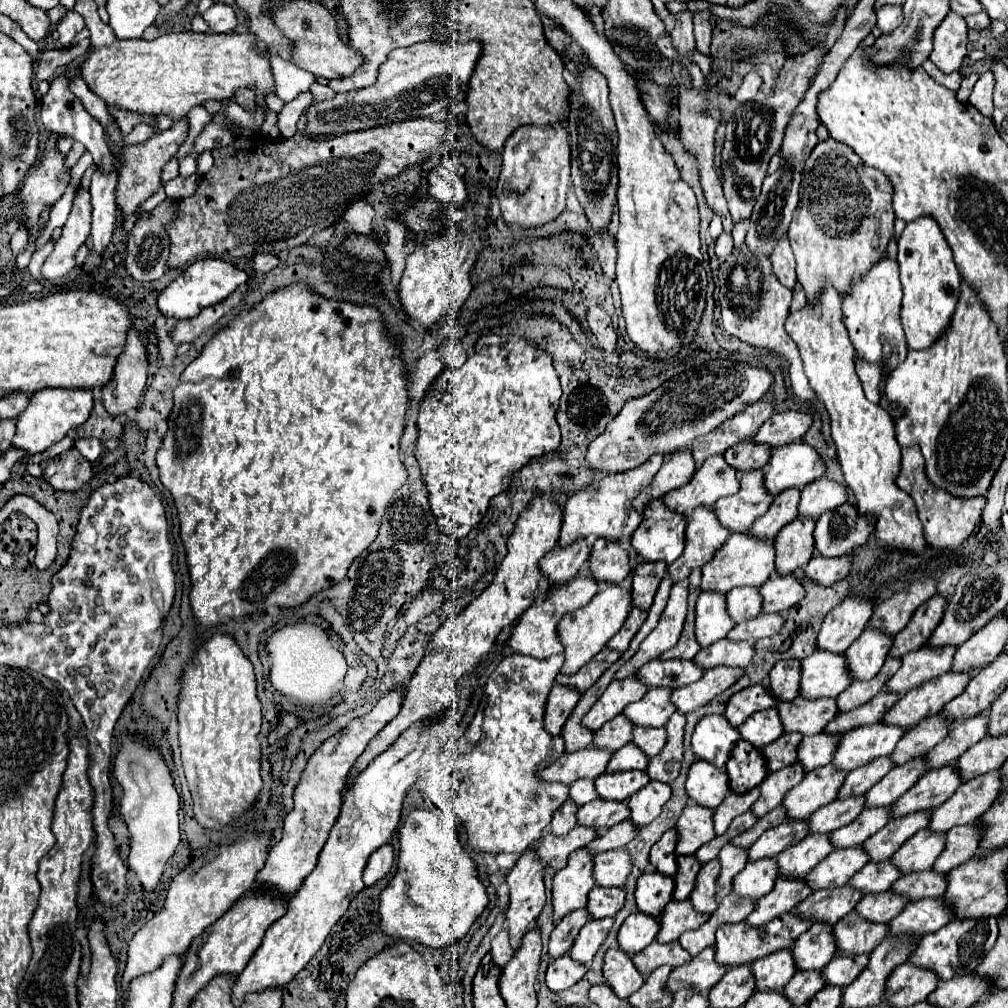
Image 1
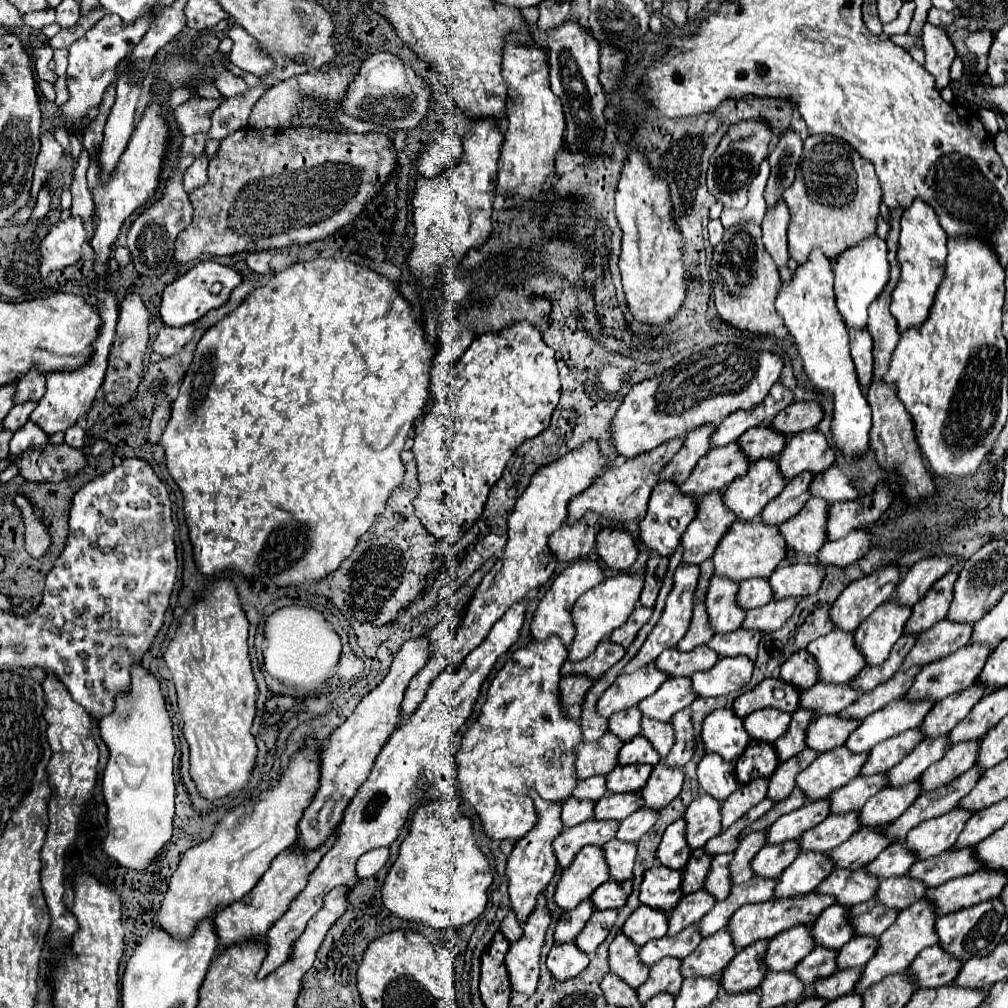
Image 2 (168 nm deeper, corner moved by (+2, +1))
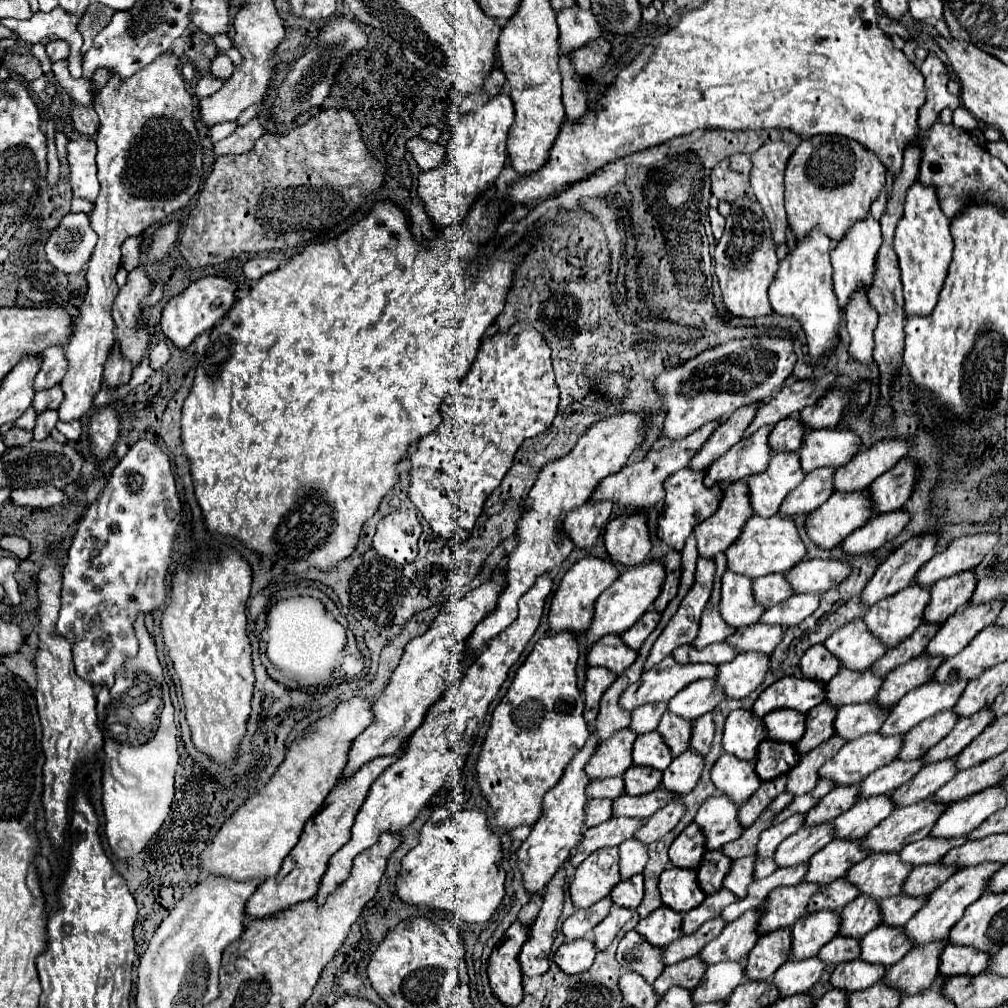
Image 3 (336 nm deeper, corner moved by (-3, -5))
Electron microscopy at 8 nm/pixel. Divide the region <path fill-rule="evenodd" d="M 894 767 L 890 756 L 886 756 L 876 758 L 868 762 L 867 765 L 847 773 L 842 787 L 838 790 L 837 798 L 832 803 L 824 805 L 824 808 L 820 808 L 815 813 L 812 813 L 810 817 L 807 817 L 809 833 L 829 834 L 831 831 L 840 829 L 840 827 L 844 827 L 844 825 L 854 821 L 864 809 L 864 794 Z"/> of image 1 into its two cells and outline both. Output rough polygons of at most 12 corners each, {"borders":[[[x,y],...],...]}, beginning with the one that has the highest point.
{"borders":[[[876,758],[846,774],[837,799],[864,796],[894,767]],[[864,796],[835,799],[807,817],[809,833],[854,821]]]}

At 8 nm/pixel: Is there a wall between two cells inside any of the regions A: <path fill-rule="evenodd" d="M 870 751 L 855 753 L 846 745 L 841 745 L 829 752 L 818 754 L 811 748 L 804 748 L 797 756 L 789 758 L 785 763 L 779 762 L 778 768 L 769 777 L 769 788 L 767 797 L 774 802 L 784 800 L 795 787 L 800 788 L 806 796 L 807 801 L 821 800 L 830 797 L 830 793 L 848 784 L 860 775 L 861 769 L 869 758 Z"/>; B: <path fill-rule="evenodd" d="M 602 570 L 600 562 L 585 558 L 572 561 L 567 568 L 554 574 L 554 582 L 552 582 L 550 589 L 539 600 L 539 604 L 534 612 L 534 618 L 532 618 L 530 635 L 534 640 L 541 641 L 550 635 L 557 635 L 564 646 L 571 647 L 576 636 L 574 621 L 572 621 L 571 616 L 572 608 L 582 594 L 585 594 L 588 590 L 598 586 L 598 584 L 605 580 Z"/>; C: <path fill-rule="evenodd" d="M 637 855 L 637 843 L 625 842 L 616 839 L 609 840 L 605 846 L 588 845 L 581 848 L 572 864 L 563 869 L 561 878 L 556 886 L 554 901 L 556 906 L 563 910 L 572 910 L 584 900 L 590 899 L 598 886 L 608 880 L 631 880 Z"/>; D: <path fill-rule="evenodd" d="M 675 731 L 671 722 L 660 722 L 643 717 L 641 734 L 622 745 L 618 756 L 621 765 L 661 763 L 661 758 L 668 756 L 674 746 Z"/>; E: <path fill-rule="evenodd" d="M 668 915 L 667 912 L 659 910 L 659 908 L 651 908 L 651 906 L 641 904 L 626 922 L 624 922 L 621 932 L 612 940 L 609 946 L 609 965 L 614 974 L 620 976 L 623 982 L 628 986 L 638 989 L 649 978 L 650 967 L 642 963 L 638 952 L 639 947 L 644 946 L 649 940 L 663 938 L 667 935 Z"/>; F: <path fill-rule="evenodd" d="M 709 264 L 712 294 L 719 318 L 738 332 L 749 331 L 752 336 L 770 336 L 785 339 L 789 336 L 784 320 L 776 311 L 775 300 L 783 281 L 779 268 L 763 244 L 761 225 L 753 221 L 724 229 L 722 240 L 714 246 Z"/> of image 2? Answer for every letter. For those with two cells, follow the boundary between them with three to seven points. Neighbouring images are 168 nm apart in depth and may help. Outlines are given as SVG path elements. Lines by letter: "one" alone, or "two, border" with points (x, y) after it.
A: two, border (818, 754), (795, 778), (797, 786)
B: one
C: two, border (603, 847), (602, 854), (605, 857), (610, 879)
D: two, border (641, 734), (651, 743), (654, 750), (661, 757)
E: two, border (621, 930), (629, 939), (638, 947)
F: one

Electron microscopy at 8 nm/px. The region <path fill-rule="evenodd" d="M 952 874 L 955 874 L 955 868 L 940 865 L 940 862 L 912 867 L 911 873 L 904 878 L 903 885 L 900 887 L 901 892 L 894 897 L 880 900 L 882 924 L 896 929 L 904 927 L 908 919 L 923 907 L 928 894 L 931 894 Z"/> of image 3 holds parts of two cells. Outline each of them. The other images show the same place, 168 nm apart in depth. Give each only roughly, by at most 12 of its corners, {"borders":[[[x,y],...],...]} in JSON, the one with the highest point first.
{"borders":[[[912,867],[900,891],[906,897],[928,897],[955,868]],[[902,892],[880,900],[882,924],[896,929],[923,907],[927,897]]]}

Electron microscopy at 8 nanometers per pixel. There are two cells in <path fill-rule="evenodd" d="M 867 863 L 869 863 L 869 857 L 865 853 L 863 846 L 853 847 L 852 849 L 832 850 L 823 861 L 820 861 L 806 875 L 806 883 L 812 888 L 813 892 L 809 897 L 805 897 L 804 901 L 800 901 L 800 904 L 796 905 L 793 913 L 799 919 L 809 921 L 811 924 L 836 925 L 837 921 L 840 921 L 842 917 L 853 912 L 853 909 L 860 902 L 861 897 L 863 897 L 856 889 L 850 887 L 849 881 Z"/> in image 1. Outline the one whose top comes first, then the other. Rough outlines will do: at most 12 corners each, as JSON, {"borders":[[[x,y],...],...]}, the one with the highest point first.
{"borders":[[[863,846],[832,850],[806,875],[813,892],[844,887],[867,863]],[[849,884],[812,892],[793,909],[799,919],[833,926],[862,894]]]}

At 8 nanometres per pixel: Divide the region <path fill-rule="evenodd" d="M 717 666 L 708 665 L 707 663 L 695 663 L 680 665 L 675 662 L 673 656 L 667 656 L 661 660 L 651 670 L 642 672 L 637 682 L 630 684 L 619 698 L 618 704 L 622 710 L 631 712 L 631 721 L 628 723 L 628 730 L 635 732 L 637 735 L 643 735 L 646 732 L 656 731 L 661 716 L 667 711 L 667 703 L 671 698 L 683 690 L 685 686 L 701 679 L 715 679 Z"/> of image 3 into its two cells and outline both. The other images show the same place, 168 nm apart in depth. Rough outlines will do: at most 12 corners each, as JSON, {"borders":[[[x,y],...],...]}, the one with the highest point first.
{"borders":[[[672,655],[621,693],[633,712],[668,703],[685,686],[715,679],[717,666],[680,665]],[[667,703],[631,712],[628,730],[637,735],[656,731]]]}

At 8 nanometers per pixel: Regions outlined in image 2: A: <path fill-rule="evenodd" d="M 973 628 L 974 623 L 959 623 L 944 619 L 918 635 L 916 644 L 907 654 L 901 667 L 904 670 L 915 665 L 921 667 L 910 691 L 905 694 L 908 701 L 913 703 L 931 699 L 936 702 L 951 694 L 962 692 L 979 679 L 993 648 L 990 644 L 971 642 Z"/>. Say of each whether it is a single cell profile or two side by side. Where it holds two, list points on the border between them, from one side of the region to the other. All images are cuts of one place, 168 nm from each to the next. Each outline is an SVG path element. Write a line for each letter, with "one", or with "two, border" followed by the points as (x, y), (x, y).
A: two, border (970, 642), (945, 655), (921, 667)

